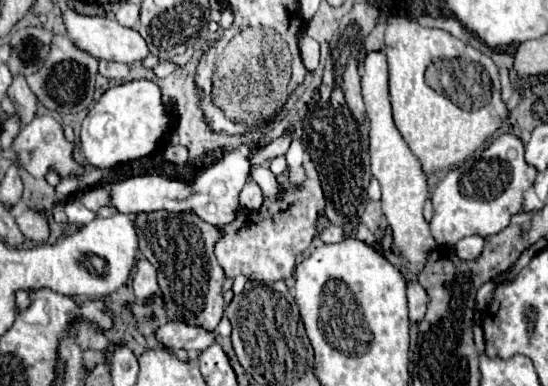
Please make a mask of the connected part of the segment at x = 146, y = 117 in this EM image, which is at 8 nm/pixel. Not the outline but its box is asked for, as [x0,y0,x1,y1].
[80,80,170,170]

